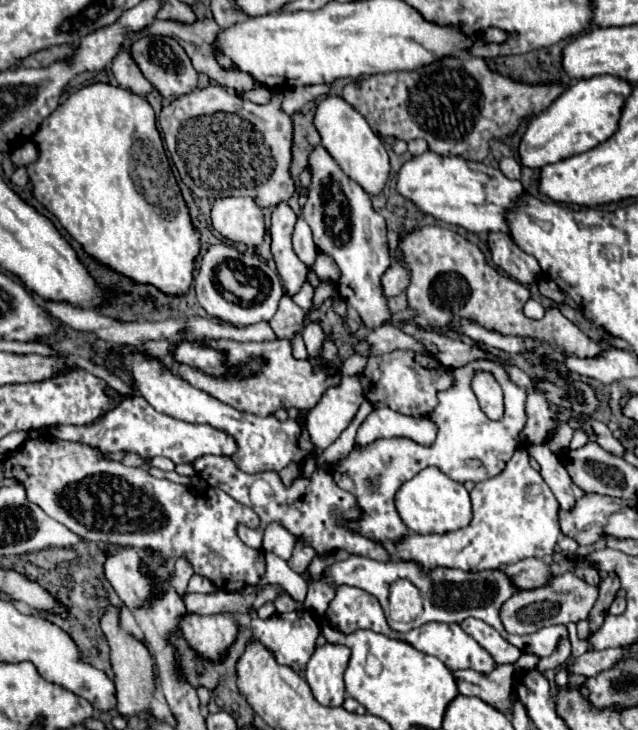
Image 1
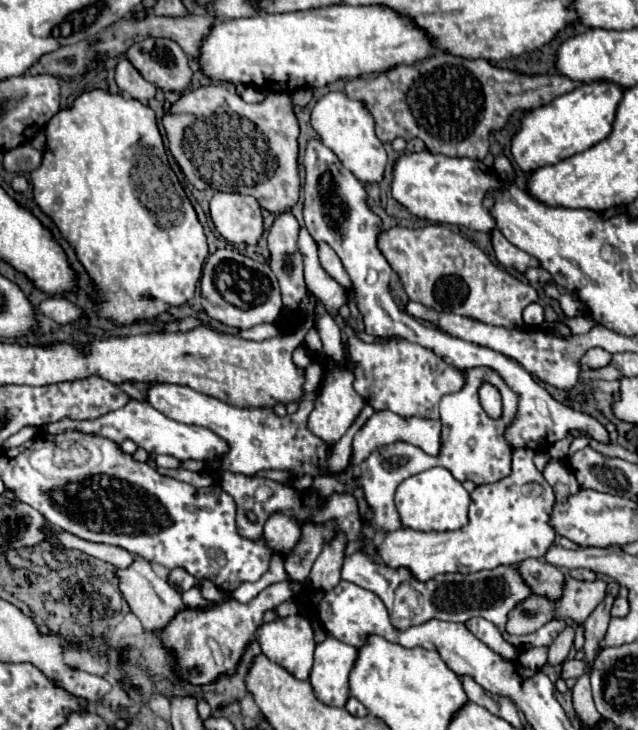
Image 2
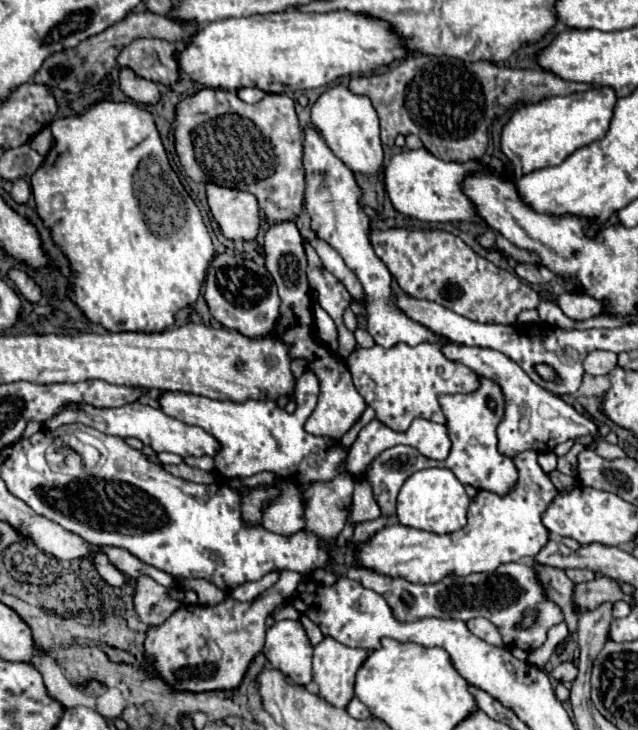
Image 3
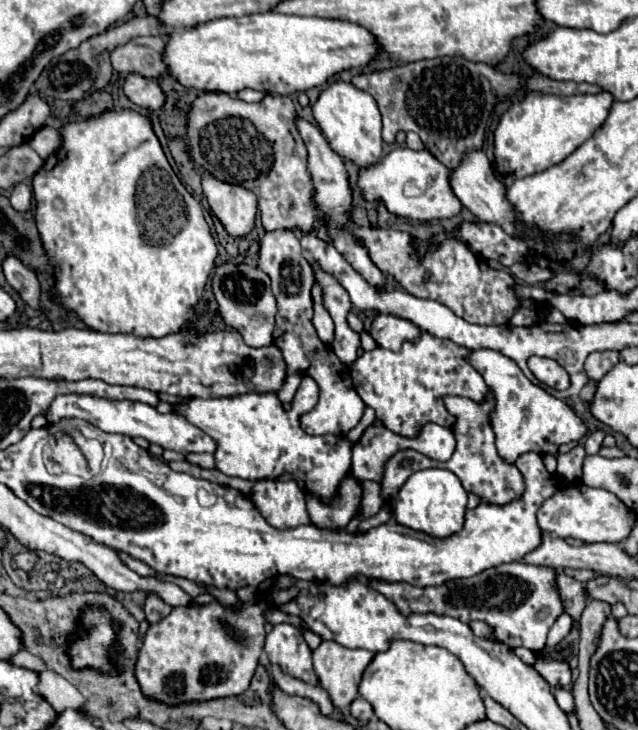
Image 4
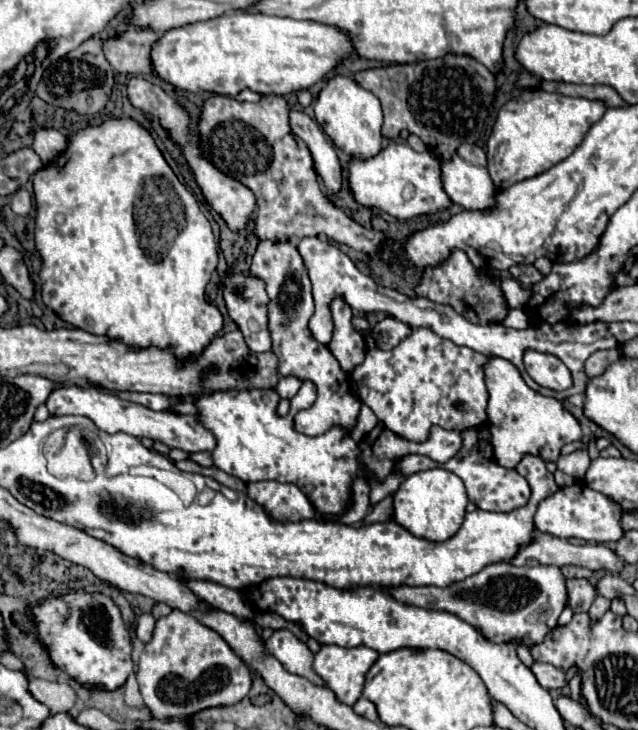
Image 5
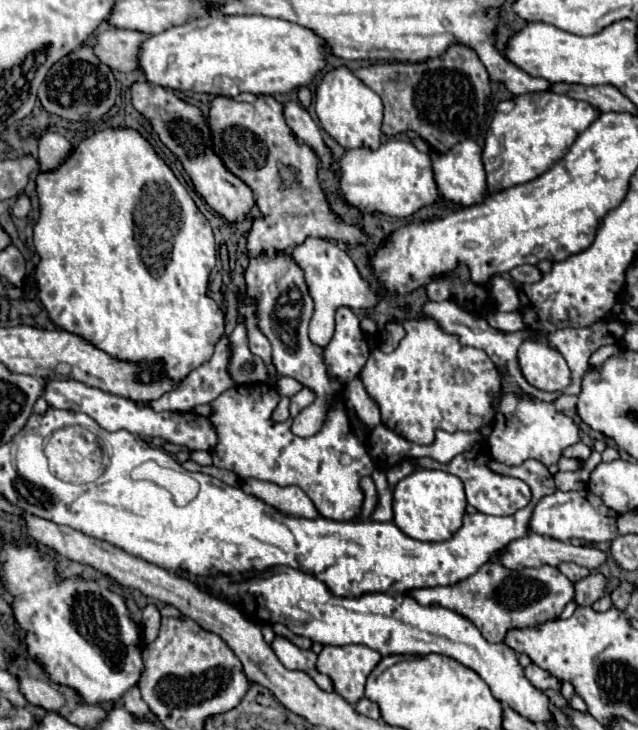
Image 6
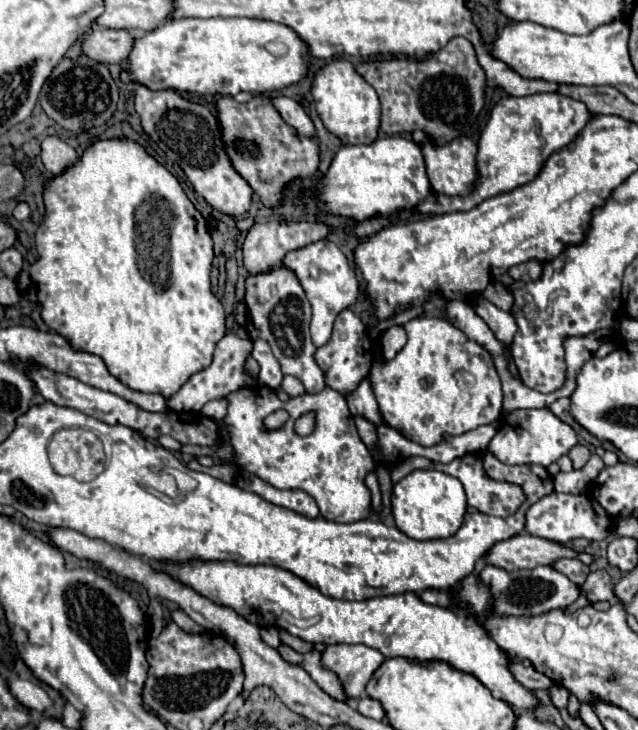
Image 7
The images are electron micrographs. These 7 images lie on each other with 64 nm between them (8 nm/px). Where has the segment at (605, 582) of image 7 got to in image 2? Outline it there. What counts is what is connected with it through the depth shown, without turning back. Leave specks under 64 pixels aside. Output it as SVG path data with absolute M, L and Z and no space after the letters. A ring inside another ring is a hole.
M528 558L516 564L522 580L532 592L544 592L544 596L560 596L560 584L564 584L564 574L538 558ZM570 624L566 626L566 630L554 640L554 644L550 646L548 650L548 666L556 666L556 664L562 664L568 656L570 656L570 650L572 650L572 644L574 644L574 630L570 628Z

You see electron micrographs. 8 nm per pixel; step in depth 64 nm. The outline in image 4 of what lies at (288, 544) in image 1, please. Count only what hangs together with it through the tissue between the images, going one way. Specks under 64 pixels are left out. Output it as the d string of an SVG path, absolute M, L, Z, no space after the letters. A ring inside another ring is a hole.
M260 480L252 488L250 498L264 520L278 530L296 528L310 522L304 492L292 480Z

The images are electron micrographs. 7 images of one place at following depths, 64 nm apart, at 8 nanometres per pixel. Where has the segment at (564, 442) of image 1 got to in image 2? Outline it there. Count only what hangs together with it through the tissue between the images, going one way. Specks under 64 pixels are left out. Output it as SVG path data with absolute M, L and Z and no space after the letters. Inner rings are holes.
M568 434L566 438L562 438L562 440L554 442L554 444L548 448L548 454L550 454L552 458L556 458L556 460L566 458L566 456L568 456L568 446L570 446L572 438L574 438L574 436L572 436L572 434Z

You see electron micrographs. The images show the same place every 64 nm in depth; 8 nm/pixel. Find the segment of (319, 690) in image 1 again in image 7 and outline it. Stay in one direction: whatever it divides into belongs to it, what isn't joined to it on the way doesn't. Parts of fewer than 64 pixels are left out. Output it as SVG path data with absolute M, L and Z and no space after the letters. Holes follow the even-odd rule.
M334 644L322 652L322 666L334 672L348 700L360 700L372 672L384 662L384 656L364 644Z

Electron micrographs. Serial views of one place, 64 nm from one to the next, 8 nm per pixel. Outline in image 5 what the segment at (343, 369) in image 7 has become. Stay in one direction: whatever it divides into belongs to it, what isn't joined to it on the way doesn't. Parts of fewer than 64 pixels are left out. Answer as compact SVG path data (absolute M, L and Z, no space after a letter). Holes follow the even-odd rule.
M334 298L330 302L330 312L334 318L334 336L328 348L340 362L340 368L344 368L344 372L350 374L352 368L360 364L360 360L364 360L366 344L362 334L358 334L350 322L352 308L342 298Z

